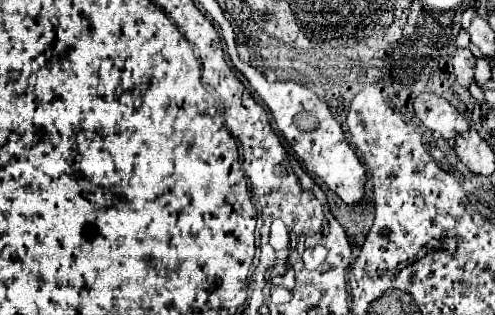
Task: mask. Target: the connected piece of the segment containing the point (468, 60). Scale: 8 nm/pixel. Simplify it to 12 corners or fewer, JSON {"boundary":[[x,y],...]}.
{"boundary":[[468,47],[456,51],[454,73],[460,85],[474,81],[476,61]]}

